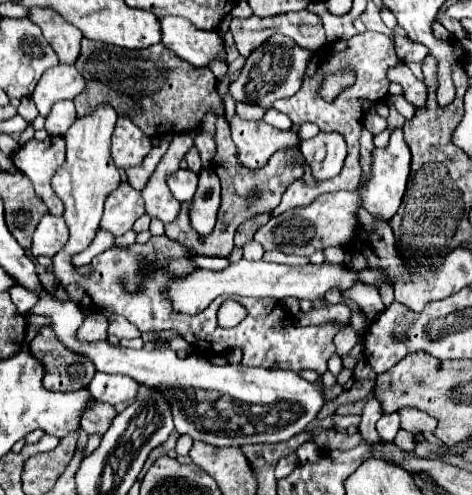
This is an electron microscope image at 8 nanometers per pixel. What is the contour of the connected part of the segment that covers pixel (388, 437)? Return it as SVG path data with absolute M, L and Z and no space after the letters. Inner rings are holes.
M390 413L390 415L382 415L378 425L376 425L380 437L384 441L392 441L396 437L396 433L400 431L400 415L398 413Z

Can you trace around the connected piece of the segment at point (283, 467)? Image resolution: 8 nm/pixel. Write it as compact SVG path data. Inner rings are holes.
M290 453L288 457L282 457L282 459L278 461L278 467L276 467L276 477L282 479L282 477L290 475L296 465L298 465L298 455L296 455L296 453Z

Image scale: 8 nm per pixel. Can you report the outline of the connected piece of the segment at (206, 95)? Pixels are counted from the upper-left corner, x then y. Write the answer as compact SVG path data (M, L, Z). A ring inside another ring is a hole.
M82 39L82 51L74 67L86 79L86 91L74 101L78 117L92 113L100 105L110 105L118 115L130 117L148 137L162 137L174 131L190 133L198 129L208 111L216 117L224 115L212 71L182 61L162 43L146 49L122 49Z

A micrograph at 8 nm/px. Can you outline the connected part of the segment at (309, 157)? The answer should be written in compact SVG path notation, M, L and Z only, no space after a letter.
M318 133L314 139L302 141L300 151L318 181L336 177L346 159L346 143L340 133Z

